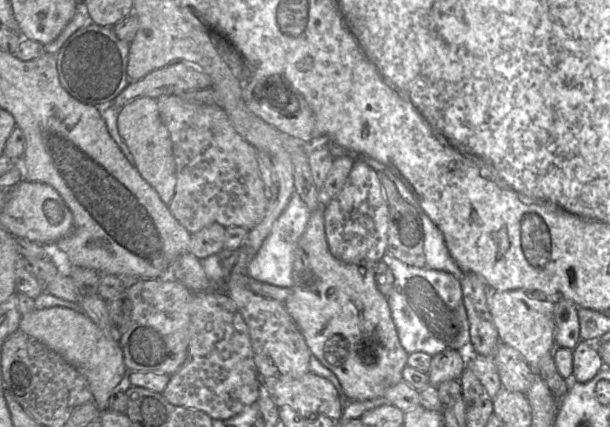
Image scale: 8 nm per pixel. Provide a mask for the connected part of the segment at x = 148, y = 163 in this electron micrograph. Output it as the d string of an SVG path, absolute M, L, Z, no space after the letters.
M150 97L136 98L124 105L118 114L118 131L135 159L135 167L142 177L158 192L165 204L175 194L177 175L170 133L161 120L157 100Z

